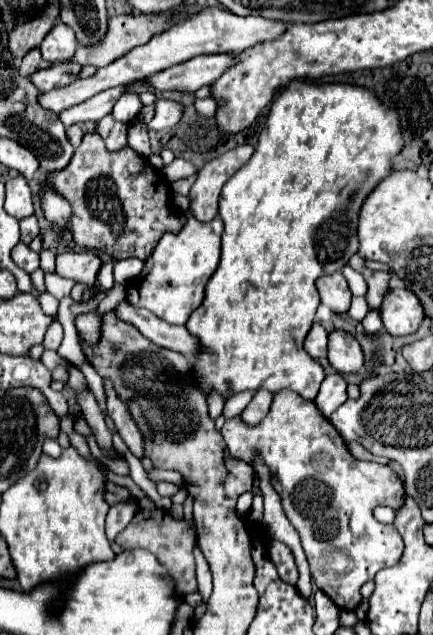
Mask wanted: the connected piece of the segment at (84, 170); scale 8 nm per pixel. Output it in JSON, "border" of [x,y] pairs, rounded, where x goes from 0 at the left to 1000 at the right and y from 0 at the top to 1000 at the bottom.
{"border":[[[224,208],[206,211],[206,220],[189,220],[152,265],[97,271],[88,287],[92,293],[115,293],[162,318],[166,340],[157,346],[157,362],[176,387],[240,397],[268,409],[337,409],[360,387],[360,375],[383,365],[416,365],[434,343],[425,334],[411,337],[411,331],[397,331],[393,287],[379,283],[370,268],[360,271],[356,261],[346,265],[342,252],[300,230],[249,239]]]}

